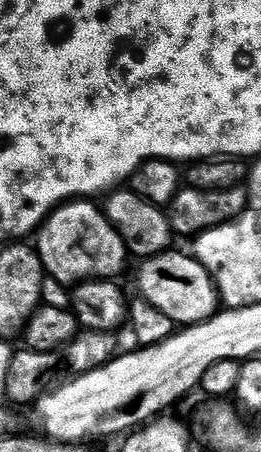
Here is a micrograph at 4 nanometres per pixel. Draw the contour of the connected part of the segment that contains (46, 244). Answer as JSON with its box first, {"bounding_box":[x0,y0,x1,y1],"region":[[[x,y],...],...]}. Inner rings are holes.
{"bounding_box":[37,198,129,286],"region":[[[83,198],[60,204],[38,229],[38,236],[37,251],[44,273],[68,286],[84,280],[118,277],[123,263],[129,260],[127,246],[115,227],[100,209],[98,212],[91,202]]]}

